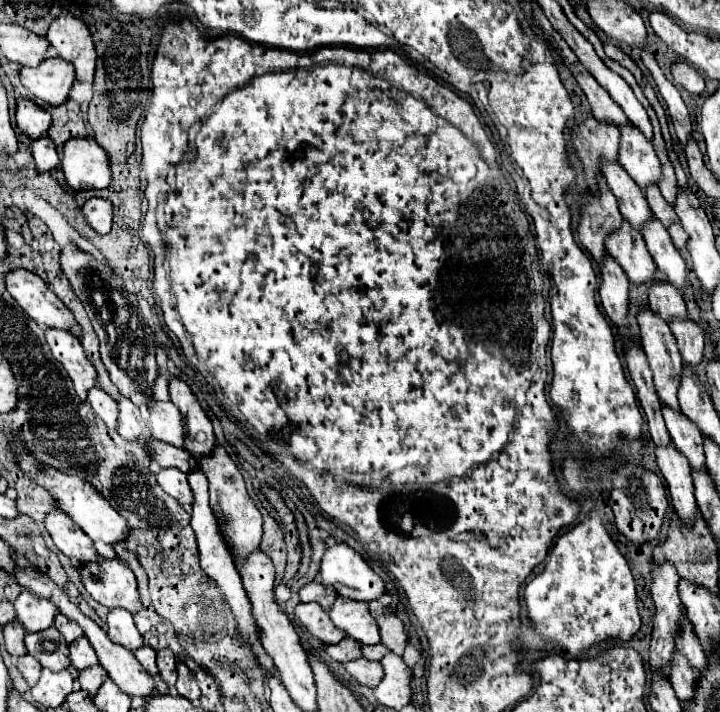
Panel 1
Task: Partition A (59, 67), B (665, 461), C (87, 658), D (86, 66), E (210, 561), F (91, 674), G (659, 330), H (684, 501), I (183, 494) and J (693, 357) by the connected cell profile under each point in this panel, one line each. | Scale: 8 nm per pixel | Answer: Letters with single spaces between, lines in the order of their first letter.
A
B H
C
D
E
F
G
I
J

